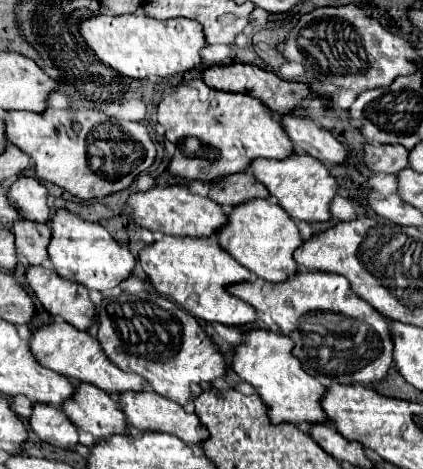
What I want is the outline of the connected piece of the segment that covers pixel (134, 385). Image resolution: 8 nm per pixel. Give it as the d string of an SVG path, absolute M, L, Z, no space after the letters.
M58 320L50 326L34 330L32 340L30 340L30 348L42 366L46 366L46 368L70 378L70 380L98 386L106 394L120 396L124 392L144 392L146 390L146 380L140 374L124 372L118 366L114 366L106 358L104 350L100 348L100 342L90 332L82 332L64 320Z

